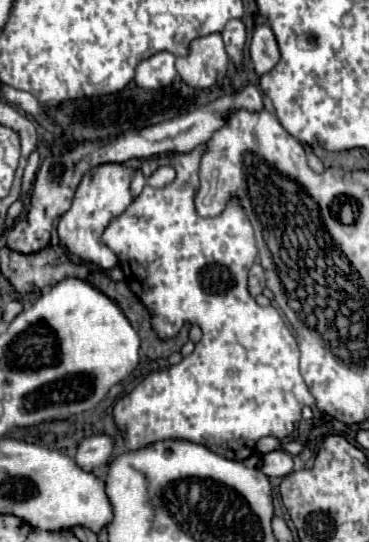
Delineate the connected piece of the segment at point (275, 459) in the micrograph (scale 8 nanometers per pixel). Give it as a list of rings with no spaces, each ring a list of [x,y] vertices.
[[[269,452],[257,462],[257,470],[269,478],[283,478],[293,472],[293,458],[289,452]]]

